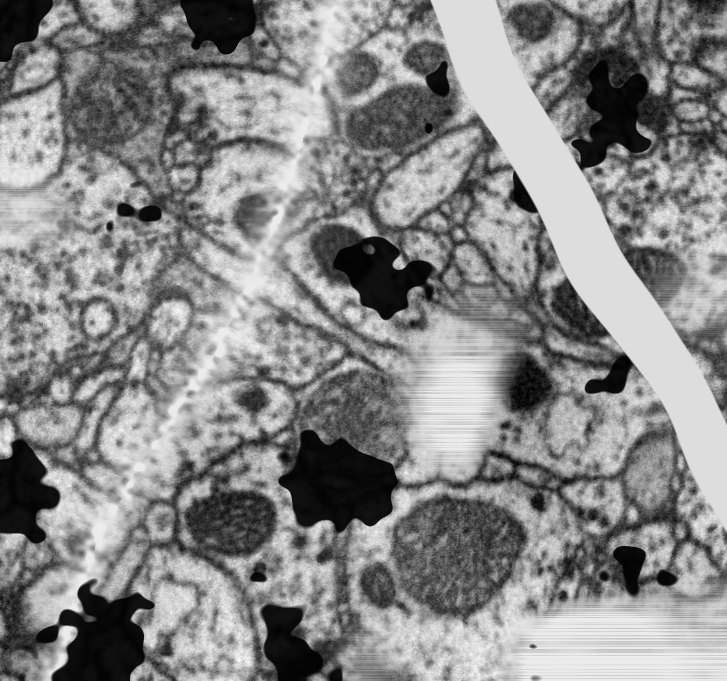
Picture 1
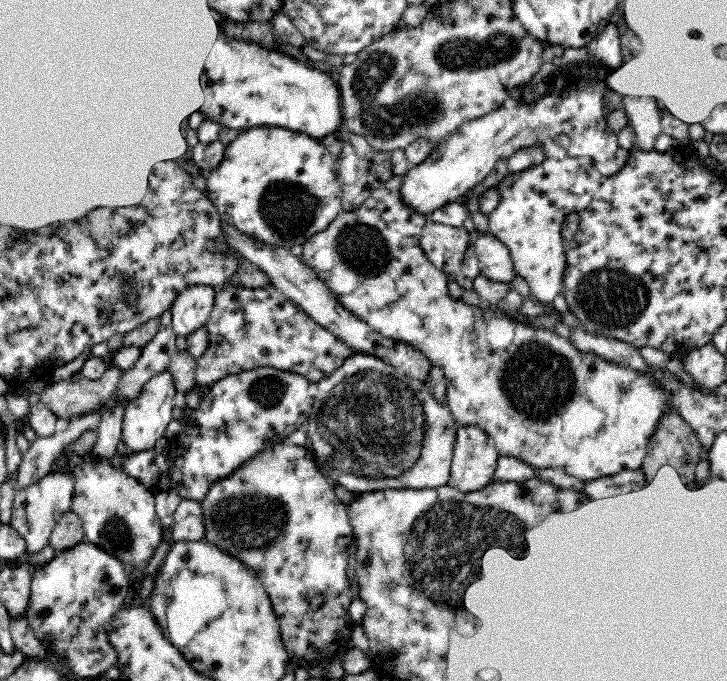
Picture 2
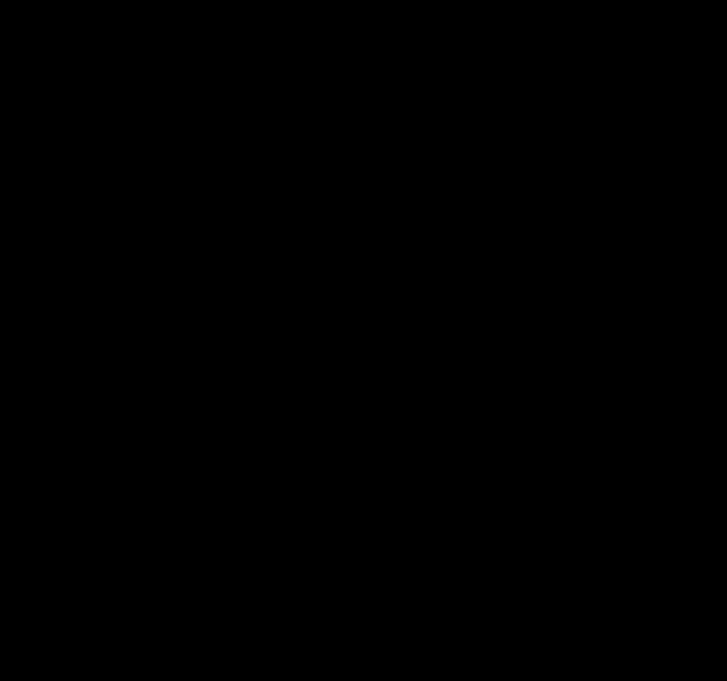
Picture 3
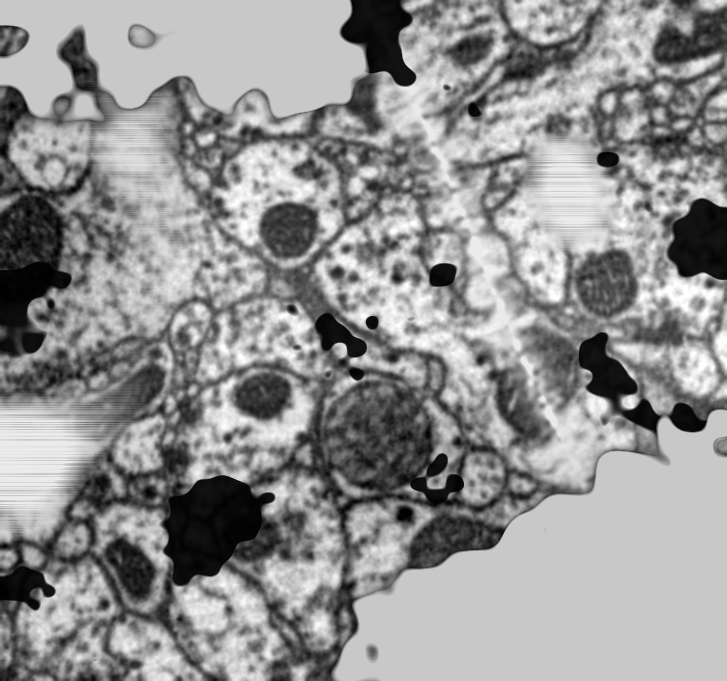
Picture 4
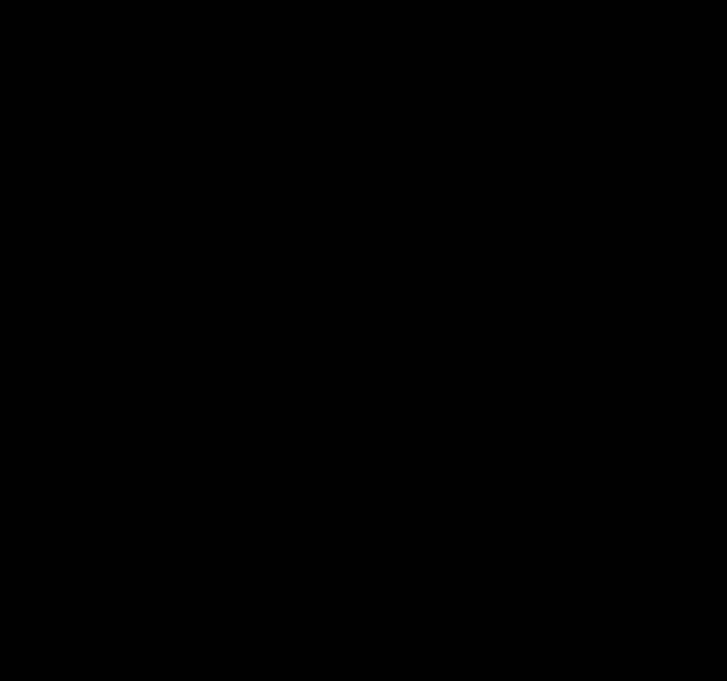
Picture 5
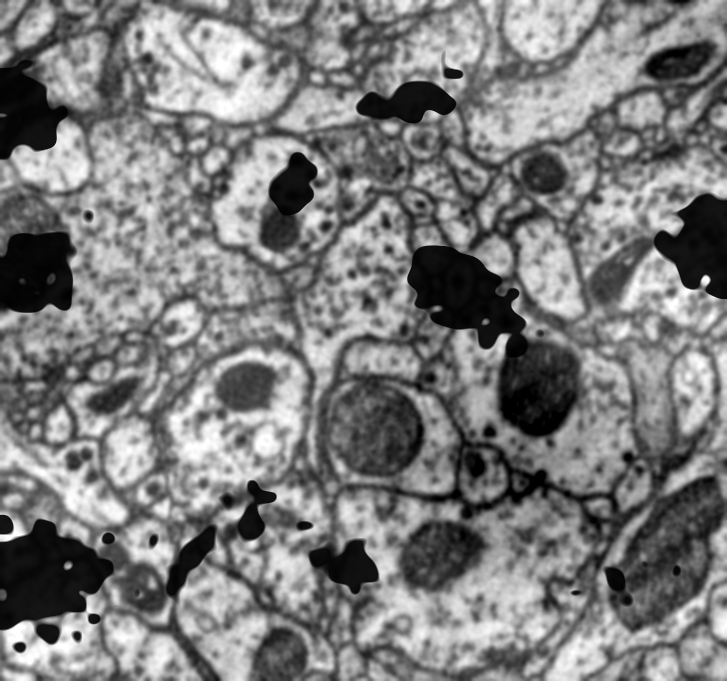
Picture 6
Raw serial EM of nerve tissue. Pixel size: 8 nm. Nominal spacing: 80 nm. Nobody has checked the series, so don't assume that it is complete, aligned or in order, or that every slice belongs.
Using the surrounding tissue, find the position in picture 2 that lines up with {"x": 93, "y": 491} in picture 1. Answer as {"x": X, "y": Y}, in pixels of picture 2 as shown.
{"x": 121, "y": 467}

